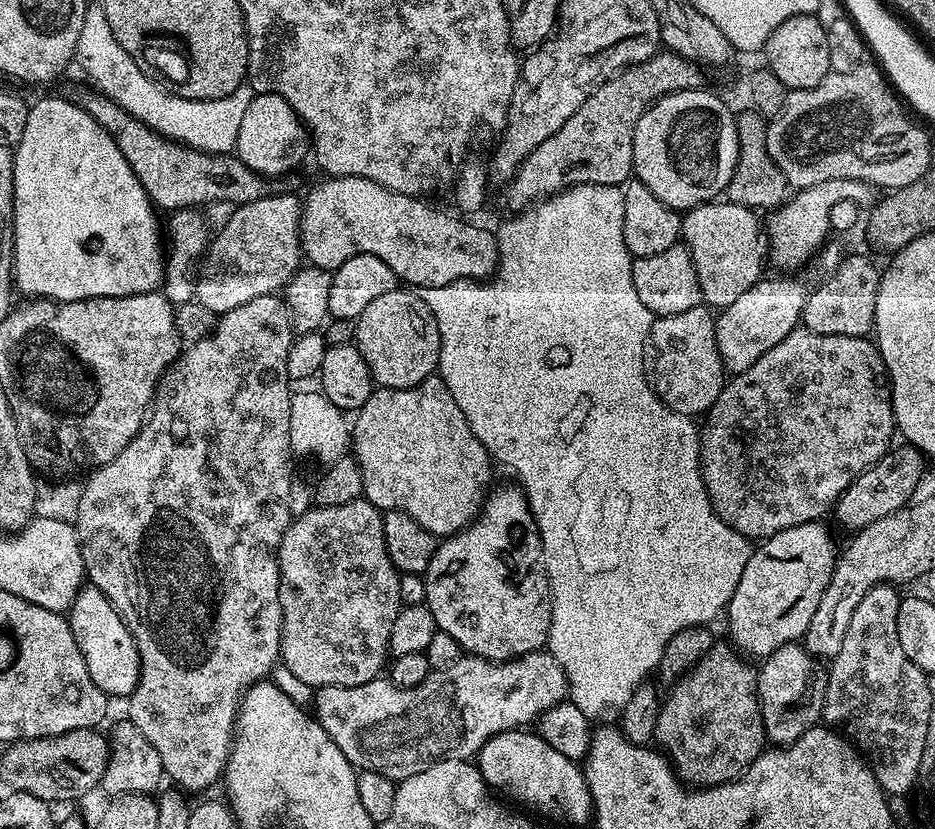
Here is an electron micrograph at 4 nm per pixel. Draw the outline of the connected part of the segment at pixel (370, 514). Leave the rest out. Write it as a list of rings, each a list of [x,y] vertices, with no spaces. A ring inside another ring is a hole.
[[[359,498],[346,502],[345,505],[323,508],[312,506],[308,512],[295,517],[292,523],[282,534],[280,543],[280,601],[282,602],[282,638],[280,639],[280,660],[282,665],[301,682],[308,683],[312,689],[325,688],[326,686],[362,686],[366,682],[377,679],[385,671],[386,661],[390,653],[390,630],[394,626],[394,618],[398,618],[400,609],[400,595],[398,582],[400,573],[390,562],[390,554],[386,550],[386,538],[382,534],[384,517],[381,509],[376,508],[369,500]]]

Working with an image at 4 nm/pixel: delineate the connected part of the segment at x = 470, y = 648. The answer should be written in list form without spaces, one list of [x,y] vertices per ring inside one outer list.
[[[493,487],[476,520],[437,543],[434,558],[430,558],[430,566],[422,575],[426,582],[424,603],[430,614],[434,614],[437,629],[450,634],[467,655],[499,662],[539,652],[547,645],[552,621],[552,591],[548,585],[540,531],[519,487]]]

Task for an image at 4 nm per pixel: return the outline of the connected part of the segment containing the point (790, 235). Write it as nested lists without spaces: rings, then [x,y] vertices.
[[[834,178],[818,182],[818,186],[799,189],[791,198],[784,201],[766,220],[766,239],[768,241],[767,259],[776,270],[800,268],[808,259],[815,257],[823,249],[830,236],[828,223],[830,209],[834,202],[859,201],[861,194],[869,192],[870,186],[858,179]]]

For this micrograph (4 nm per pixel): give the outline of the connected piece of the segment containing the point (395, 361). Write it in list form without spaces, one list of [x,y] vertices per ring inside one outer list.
[[[397,286],[370,302],[356,321],[355,345],[366,358],[373,381],[382,388],[413,388],[437,371],[440,335],[430,306],[415,291]]]

